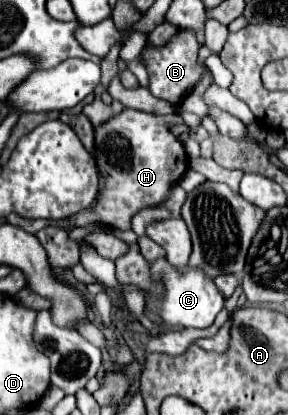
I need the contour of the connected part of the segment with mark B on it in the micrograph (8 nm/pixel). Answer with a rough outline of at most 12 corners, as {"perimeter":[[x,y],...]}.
{"perimeter":[[180,29],[142,51],[154,97],[178,105],[208,67],[200,43]]}

